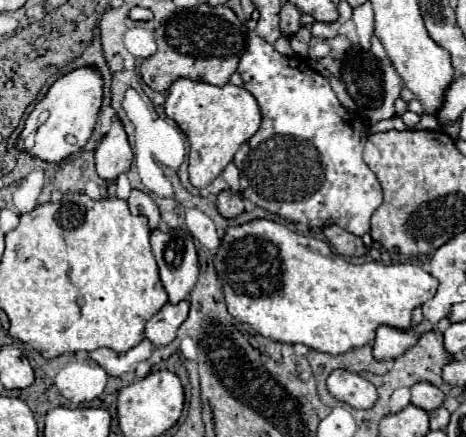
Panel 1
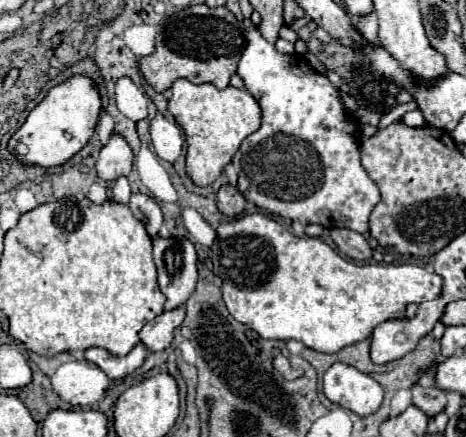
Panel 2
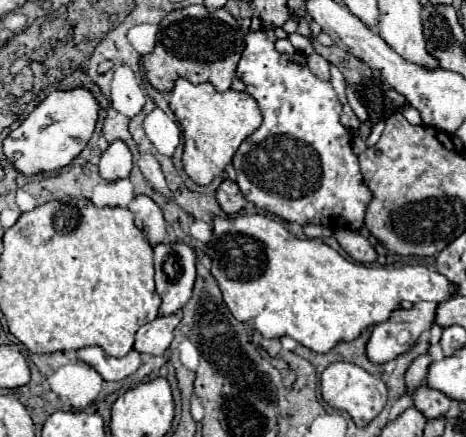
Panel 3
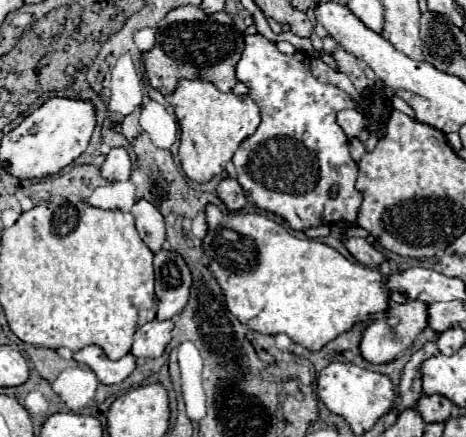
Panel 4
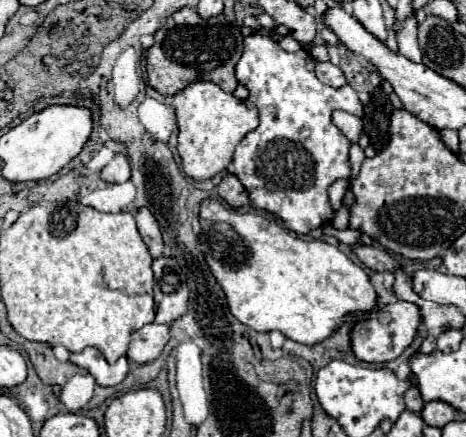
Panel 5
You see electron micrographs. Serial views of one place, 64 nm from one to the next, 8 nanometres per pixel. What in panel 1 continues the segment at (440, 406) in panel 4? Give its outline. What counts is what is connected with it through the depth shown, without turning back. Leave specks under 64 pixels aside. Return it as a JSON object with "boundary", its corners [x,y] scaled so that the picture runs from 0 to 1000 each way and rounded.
{"boundary":[[[897,874],[884,883],[884,924],[897,934],[910,934],[914,943],[927,943],[944,934],[953,920],[953,897],[918,874]]]}

